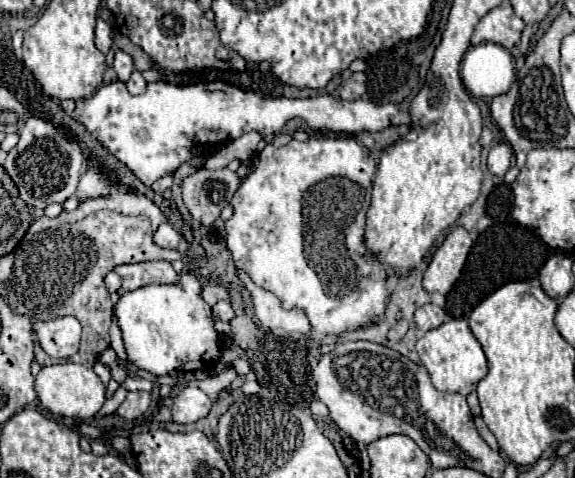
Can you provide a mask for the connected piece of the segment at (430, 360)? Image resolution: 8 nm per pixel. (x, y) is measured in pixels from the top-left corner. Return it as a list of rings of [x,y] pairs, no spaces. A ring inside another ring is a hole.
[[[450,319],[440,327],[426,331],[426,335],[416,341],[416,351],[422,359],[422,365],[428,369],[432,383],[440,391],[468,395],[476,389],[476,383],[488,373],[486,355],[474,333],[470,331],[468,319]]]

